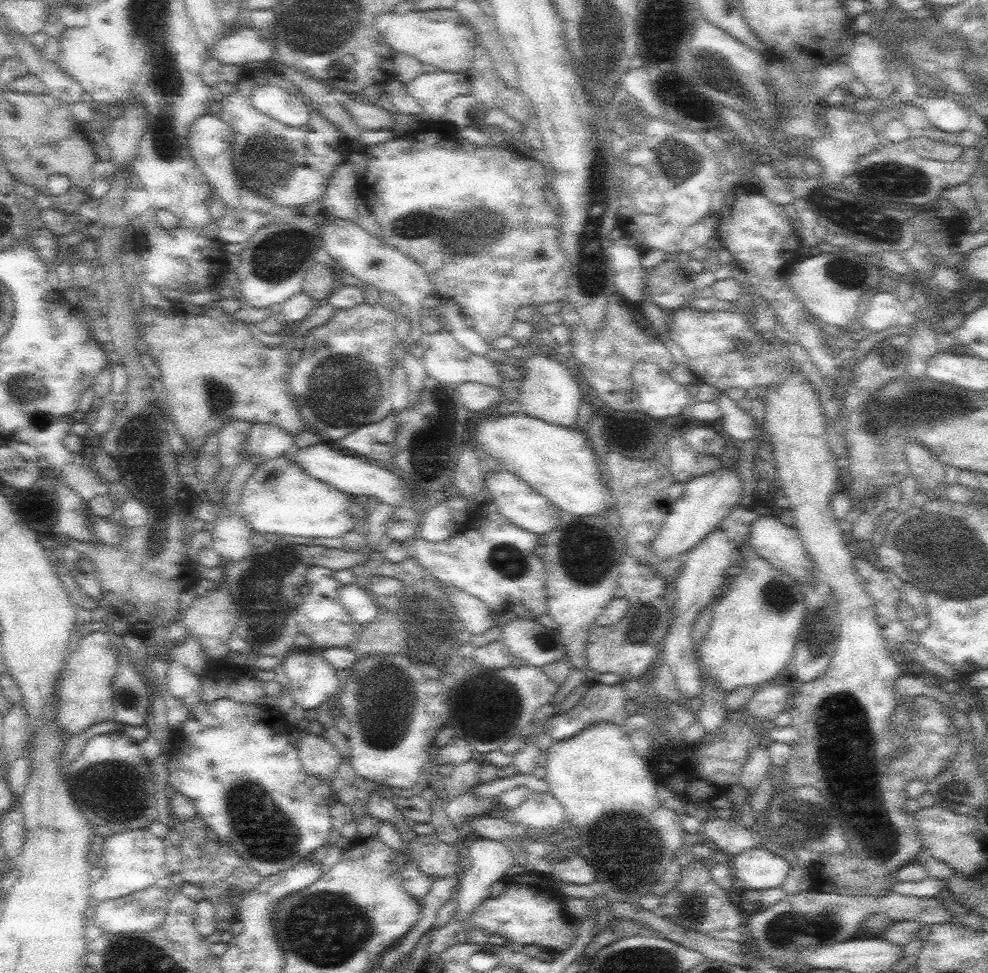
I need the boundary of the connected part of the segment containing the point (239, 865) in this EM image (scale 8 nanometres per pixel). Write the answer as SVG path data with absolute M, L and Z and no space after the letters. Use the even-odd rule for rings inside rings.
M197 814L192 820L178 820L172 818L172 829L175 829L182 837L182 843L179 844L181 851L181 870L180 874L185 882L198 884L206 900L214 904L216 910L216 923L218 932L222 935L225 931L230 932L231 926L236 922L232 904L230 904L230 891L236 889L240 893L248 893L254 890L262 878L260 874L248 864L234 849L226 844L222 844L207 824Z

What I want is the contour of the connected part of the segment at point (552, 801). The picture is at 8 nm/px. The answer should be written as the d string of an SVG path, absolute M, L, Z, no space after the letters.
M548 790L546 792L532 791L526 800L517 807L518 814L514 812L518 823L536 830L561 830L566 813L561 802Z

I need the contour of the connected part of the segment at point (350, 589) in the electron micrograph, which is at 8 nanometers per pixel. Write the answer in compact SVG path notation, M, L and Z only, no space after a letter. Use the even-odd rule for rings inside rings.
M356 583L342 585L340 587L340 598L352 620L358 624L367 625L371 623L380 612L380 606L375 596L367 586Z

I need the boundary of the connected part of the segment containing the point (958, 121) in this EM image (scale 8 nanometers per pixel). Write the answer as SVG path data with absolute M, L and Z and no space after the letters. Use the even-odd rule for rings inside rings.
M932 98L928 100L928 106L924 106L927 119L934 128L940 128L946 133L960 133L968 126L968 111L958 104L957 98Z

